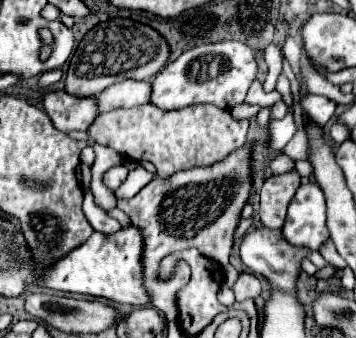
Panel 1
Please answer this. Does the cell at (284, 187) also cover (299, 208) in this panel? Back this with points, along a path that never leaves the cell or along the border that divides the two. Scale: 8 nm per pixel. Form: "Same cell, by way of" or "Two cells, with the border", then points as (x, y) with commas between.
Two cells, with the border (282, 228), (283, 224), (285, 224), (289, 204), (291, 204), (291, 202), (293, 201), (294, 195), (297, 193), (297, 190), (300, 188), (301, 185)

